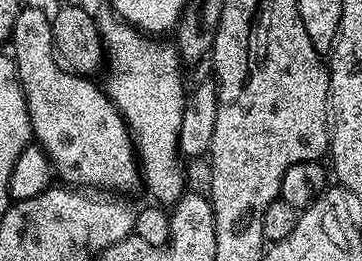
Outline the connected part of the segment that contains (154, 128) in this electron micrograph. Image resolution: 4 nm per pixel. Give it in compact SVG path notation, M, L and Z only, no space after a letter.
M132 38L114 41L110 53L118 60L119 73L108 84L110 100L126 118L130 132L136 138L140 152L140 171L144 185L159 206L173 207L187 192L186 177L183 174L179 150L179 133L184 107L187 104L186 91L179 75L174 71L161 69L154 62L154 45L142 41L137 45Z

